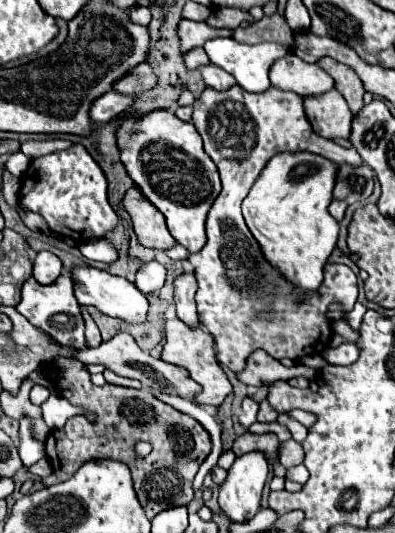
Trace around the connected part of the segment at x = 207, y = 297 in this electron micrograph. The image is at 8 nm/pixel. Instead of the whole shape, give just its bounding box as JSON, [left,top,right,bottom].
[188,85,362,373]

